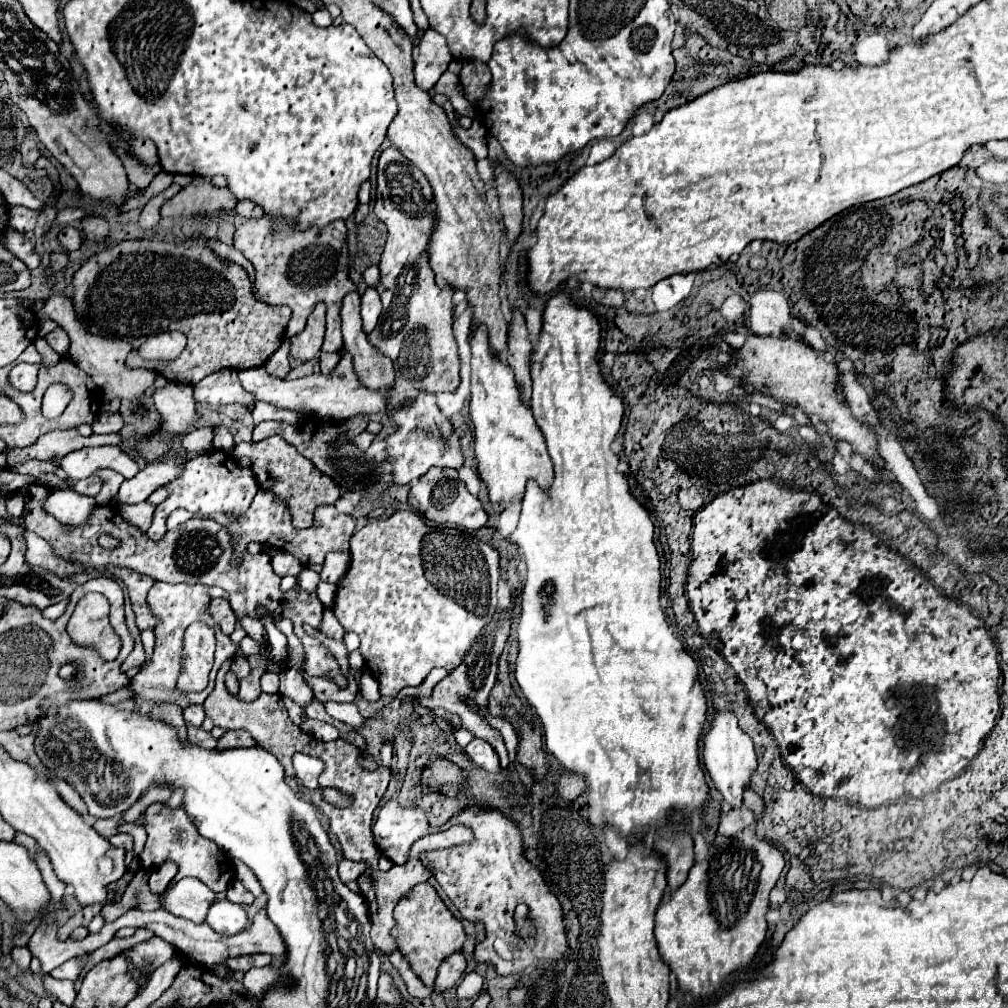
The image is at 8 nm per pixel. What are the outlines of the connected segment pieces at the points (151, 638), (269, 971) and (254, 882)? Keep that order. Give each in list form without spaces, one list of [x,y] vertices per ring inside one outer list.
[[[147,629],[146,631],[141,632],[141,640],[146,651],[146,660],[143,663],[142,667],[148,665],[152,658],[154,646],[155,646],[155,635],[152,629]]]
[[[272,967],[250,969],[248,973],[244,973],[244,987],[246,987],[256,999],[260,999],[262,993],[264,993],[270,985],[274,985],[280,975],[282,975],[282,973],[278,973],[278,971],[272,969]]]
[[[234,861],[234,873],[236,873],[236,879],[242,881],[242,885],[254,893],[254,895],[262,895],[262,887],[258,885],[258,879],[254,877],[254,873],[250,869],[246,869],[240,861]]]

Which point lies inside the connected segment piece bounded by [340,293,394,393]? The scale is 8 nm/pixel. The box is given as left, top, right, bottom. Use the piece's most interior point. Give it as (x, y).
(376, 372)

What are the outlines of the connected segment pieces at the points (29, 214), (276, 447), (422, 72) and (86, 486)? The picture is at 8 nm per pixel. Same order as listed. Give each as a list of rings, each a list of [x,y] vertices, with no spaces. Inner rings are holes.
[[[22,205],[14,207],[10,211],[10,227],[22,231],[22,233],[30,233],[34,231],[34,225],[36,225],[36,219],[38,219],[40,211],[34,211],[34,209],[26,209]]]
[[[274,435],[260,443],[238,443],[232,451],[234,457],[250,457],[252,471],[260,485],[260,489],[270,489],[278,501],[286,501],[286,507],[292,515],[294,527],[310,527],[314,519],[314,511],[320,505],[334,505],[340,497],[340,485],[326,477],[318,467],[312,465],[306,457],[302,457],[292,445],[288,445],[282,437]]]
[[[428,29],[422,35],[418,55],[414,58],[414,78],[422,91],[431,90],[443,74],[443,54],[447,50],[447,41],[434,29]]]
[[[88,477],[88,479],[82,479],[82,481],[76,481],[74,483],[74,491],[82,493],[82,495],[90,495],[90,497],[96,497],[102,489],[102,479],[100,477]]]

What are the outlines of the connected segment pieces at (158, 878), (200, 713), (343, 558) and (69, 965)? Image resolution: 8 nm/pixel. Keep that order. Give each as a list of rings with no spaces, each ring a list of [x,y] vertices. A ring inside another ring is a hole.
[[[167,861],[160,867],[154,869],[148,881],[151,892],[154,894],[163,893],[177,871],[178,865],[172,861]]]
[[[190,705],[190,707],[184,709],[182,715],[184,715],[186,723],[192,723],[198,729],[202,725],[202,721],[204,721],[204,707],[202,705]]]
[[[336,551],[334,553],[328,553],[326,555],[326,561],[322,565],[320,577],[326,583],[338,583],[342,579],[342,575],[346,573],[348,561],[350,561],[350,555],[348,553],[336,553]]]
[[[70,959],[70,961],[62,963],[60,967],[56,967],[50,975],[58,977],[58,979],[72,979],[72,981],[76,981],[80,971],[82,971],[82,965],[78,963],[78,959]]]

